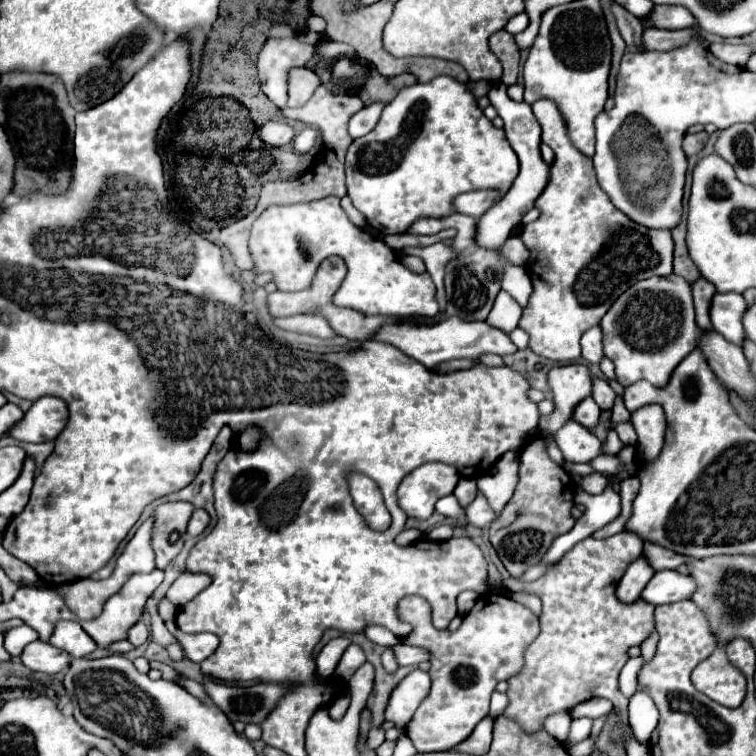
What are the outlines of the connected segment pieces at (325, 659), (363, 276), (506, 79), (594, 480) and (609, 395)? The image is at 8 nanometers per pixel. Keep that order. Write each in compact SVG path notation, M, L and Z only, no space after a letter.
M337 637L337 639L331 639L331 641L321 649L321 653L319 653L317 659L315 659L315 663L317 663L317 673L319 673L321 677L331 677L331 675L333 675L337 663L339 663L339 659L341 659L341 655L343 655L343 651L347 649L349 643L351 643L351 641L349 641L347 637Z
M325 197L311 203L295 203L295 205L273 205L265 209L257 221L253 223L249 235L249 251L255 267L253 273L271 273L277 289L307 289L311 279L319 267L319 263L329 255L347 255L347 275L341 287L333 295L333 303L337 307L353 307L367 315L437 315L439 305L435 301L435 285L429 273L411 273L399 261L399 255L393 253L381 239L375 239L367 231L355 227L343 207L339 205L339 197Z
M505 29L497 31L489 39L489 49L495 53L495 57L503 65L503 77L501 81L509 87L515 85L517 73L519 73L519 49L513 41L513 35L509 35Z
M591 473L591 475L585 475L585 477L581 477L581 481L579 481L579 487L581 487L583 491L591 493L591 495L601 493L601 491L605 489L605 485L607 485L607 477L603 477L601 473Z
M593 377L593 399L601 409L611 409L613 399L615 399L615 391L609 387L609 383L605 379Z

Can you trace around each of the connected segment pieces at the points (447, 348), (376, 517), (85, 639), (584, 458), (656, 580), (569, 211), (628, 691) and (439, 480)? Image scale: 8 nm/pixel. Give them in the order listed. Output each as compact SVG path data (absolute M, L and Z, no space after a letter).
M449 317L437 325L391 325L383 327L377 335L377 341L387 341L395 347L399 347L403 353L407 353L413 359L423 361L427 367L435 369L437 365L451 361L451 359L479 359L483 353L495 353L495 355L511 355L517 351L517 347L511 343L509 335L505 335L499 329L489 327L485 321L463 321L459 317Z
M355 473L349 477L349 489L355 509L365 519L365 523L373 531L385 531L391 525L391 515L383 505L383 497L377 483L365 475Z
M57 621L49 643L57 649L67 651L73 657L85 657L97 647L95 641L81 629L77 621Z
M577 421L565 423L557 433L555 441L565 457L571 463L589 463L601 453L601 441Z
M659 571L647 583L641 599L651 605L665 605L689 599L695 591L695 581L677 571Z
M549 99L535 101L531 109L543 129L541 139L553 149L555 161L549 169L547 187L535 201L535 207L541 211L541 215L537 221L523 225L521 229L521 239L531 253L529 261L533 261L533 263L525 263L531 283L533 283L533 293L529 295L527 307L523 307L519 327L529 335L531 351L547 359L553 359L553 361L571 363L581 357L579 339L583 331L587 331L593 325L599 325L605 311L613 305L613 301L621 293L625 293L637 281L649 279L653 275L659 275L659 277L671 275L673 239L667 229L649 229L649 227L635 223L609 201L609 197L597 185L593 161L571 145L561 113L553 101Z
M635 657L635 659L629 659L625 663L625 667L621 669L621 675L619 675L619 691L625 697L631 697L637 691L637 673L639 673L641 665L643 665L643 659L641 657Z
M423 463L403 477L397 489L399 507L407 517L425 521L433 515L435 501L453 493L459 471L447 463Z

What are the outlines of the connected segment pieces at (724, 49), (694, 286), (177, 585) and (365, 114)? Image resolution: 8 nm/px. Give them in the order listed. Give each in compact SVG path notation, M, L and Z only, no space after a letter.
M713 43L709 49L721 61L729 65L737 65L737 67L745 67L749 55L753 53L749 45L731 45L731 43Z
M699 277L695 283L691 283L691 291L693 291L695 313L697 313L697 325L703 329L711 329L709 303L711 303L711 297L715 295L715 285L709 283L707 279Z
M183 571L175 583L171 585L171 589L167 591L167 599L173 605L183 605L187 601L191 601L199 591L203 591L207 585L211 583L211 577L207 573L191 573L191 571Z
M373 103L369 107L363 107L355 117L349 119L349 135L353 139L367 135L377 125L381 111L383 111L381 103Z

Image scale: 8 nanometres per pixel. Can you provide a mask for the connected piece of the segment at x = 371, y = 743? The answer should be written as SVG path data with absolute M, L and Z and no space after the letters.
M373 727L371 731L369 731L369 735L367 735L367 747L369 749L377 749L381 743L385 741L385 731L381 729L381 727Z

